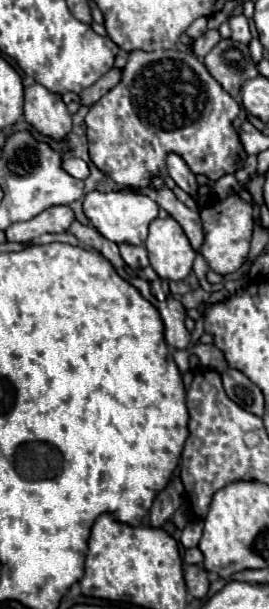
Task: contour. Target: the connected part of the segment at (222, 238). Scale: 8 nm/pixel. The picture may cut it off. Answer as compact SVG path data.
M229 195L225 199L215 199L211 203L203 203L199 207L201 223L203 223L203 245L201 253L207 259L209 267L215 273L229 275L241 269L245 263L245 257L249 253L251 235L253 235L253 209L247 201L243 201L239 195Z

